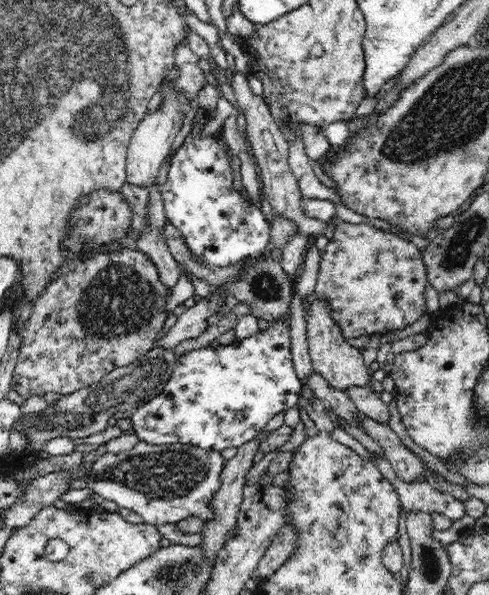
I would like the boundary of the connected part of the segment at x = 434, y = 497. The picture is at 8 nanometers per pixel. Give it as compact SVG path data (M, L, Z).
M375 457L375 461L377 461L377 469L379 469L379 471L396 487L400 500L402 501L402 507L407 513L433 513L433 511L436 511L437 513L447 515L453 522L461 519L463 515L465 515L466 511L462 500L458 500L451 496L451 494L446 494L445 492L435 489L432 484L429 484L429 481L415 483L403 482L397 477L393 466L387 459L379 459Z

